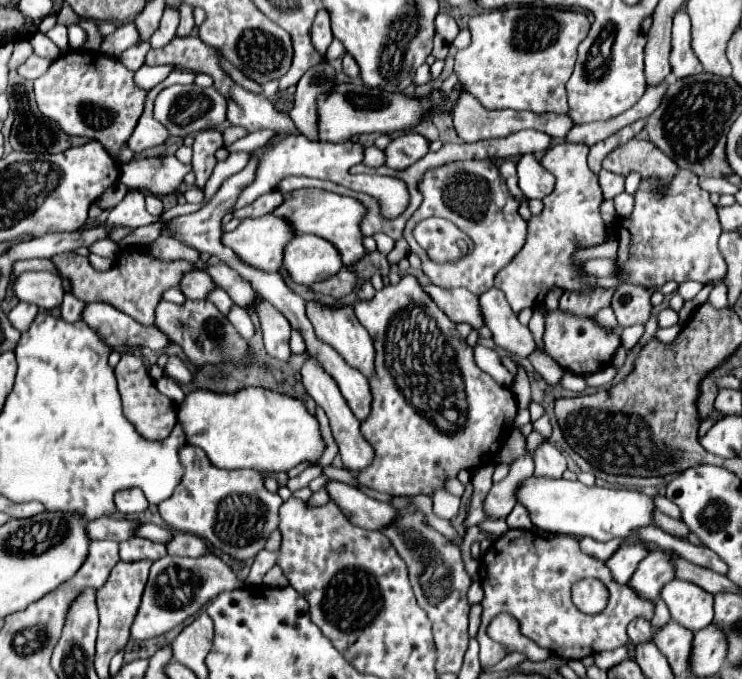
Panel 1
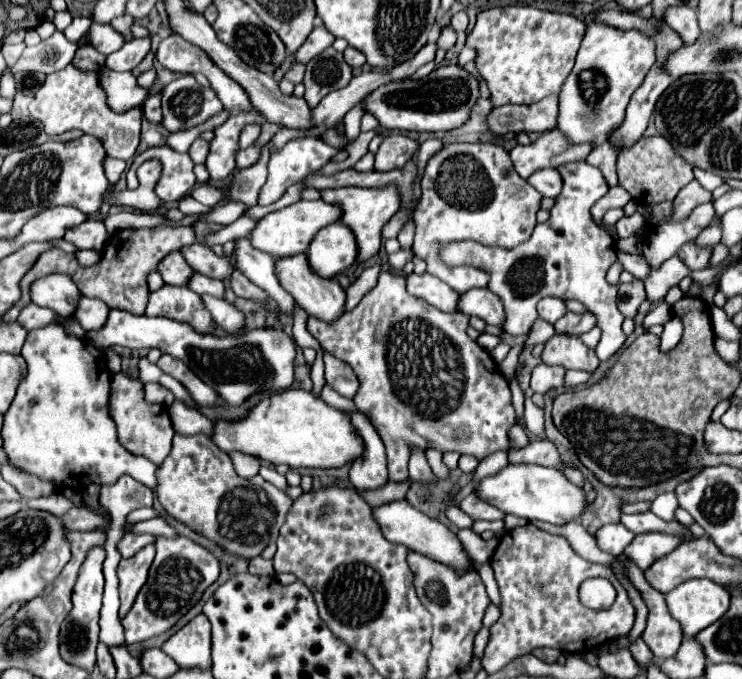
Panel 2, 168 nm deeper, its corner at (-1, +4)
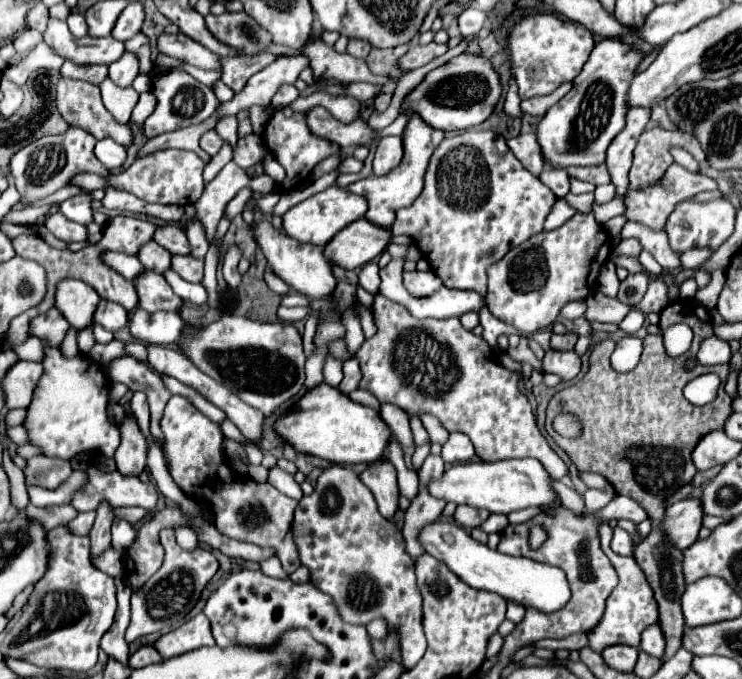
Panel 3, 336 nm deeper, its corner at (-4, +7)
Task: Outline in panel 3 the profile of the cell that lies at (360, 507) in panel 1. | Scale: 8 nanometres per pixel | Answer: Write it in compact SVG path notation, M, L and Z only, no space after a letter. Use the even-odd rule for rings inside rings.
M435 520L425 524L419 532L419 542L429 556L435 556L439 562L447 564L455 576L459 576L465 584L473 588L497 592L503 598L515 600L523 606L533 606L541 612L555 612L563 608L563 604L567 604L567 600L571 598L569 584L561 568L541 564L529 558L501 556L501 552L473 540L469 532L455 522Z

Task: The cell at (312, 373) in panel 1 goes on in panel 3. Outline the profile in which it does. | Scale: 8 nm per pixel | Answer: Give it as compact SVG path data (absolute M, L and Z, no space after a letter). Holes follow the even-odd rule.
M381 458L373 464L367 466L367 470L363 470L359 474L361 482L373 492L379 512L385 518L391 518L397 512L397 498L399 498L399 490L397 490L397 476L395 476L395 468L387 458Z

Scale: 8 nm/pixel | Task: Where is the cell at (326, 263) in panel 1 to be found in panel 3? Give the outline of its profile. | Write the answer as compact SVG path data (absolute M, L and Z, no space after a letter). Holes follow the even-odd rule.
M365 218L347 224L323 248L325 258L343 270L355 270L371 262L391 240L391 232L383 230Z

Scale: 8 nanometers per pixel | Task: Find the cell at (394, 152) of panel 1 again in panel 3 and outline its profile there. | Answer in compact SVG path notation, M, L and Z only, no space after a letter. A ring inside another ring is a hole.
M401 136L381 138L373 160L373 174L381 176L391 172L395 166L399 166L401 158L403 158L403 138Z

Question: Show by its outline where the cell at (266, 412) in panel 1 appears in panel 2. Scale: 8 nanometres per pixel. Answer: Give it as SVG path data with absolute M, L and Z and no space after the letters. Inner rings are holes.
M288 389L284 393L266 397L248 413L244 421L220 421L214 425L214 429L216 433L212 441L222 451L242 451L272 465L284 463L292 469L344 467L358 459L364 451L364 441L350 423L350 417L344 411L326 405L312 391L304 389Z

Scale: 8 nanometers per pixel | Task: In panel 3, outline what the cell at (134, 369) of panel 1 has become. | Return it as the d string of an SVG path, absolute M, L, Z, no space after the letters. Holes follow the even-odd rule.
M125 412L125 418L119 424L119 432L121 444L115 452L117 470L123 474L141 474L147 466L149 442L137 424L137 418L131 412Z

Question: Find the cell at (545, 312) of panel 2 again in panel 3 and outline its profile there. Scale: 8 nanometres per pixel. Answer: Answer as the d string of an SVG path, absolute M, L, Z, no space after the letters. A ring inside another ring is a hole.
M567 302L559 310L559 316L561 318L567 318L567 320L575 320L575 318L583 316L583 312L585 312L585 302Z

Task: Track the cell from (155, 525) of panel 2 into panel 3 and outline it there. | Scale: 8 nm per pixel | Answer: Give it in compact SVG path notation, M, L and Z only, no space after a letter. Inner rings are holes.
M95 512L79 514L79 516L69 524L69 530L75 532L75 534L89 534L89 530L91 530L91 526L93 526L93 520L95 520Z

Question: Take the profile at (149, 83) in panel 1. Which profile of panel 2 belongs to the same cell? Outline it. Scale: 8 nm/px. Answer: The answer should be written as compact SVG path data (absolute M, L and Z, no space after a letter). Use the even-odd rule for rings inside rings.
M104 67L98 75L100 75L100 85L108 95L108 107L112 111L124 113L144 103L148 89L142 89L132 73L116 73Z

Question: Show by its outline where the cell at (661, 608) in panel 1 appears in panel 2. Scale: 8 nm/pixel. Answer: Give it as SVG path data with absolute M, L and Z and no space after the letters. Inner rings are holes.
M531 521L539 529L549 533L560 533L562 537L570 539L570 545L588 561L596 561L596 563L604 563L610 567L610 563L614 561L614 557L602 553L594 541L594 537L580 525L580 521L568 521L564 525L552 525L552 523L543 523L542 521Z

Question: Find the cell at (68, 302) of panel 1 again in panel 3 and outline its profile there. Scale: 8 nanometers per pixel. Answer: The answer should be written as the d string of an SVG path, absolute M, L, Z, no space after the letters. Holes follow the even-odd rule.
M101 300L99 306L97 306L97 310L95 310L93 324L101 324L109 332L117 332L123 326L127 326L125 312L127 310L123 306L119 306L115 302L109 302L109 300Z

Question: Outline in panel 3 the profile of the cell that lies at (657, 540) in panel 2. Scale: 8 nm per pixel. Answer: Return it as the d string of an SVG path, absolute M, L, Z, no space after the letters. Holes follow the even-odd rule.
M697 498L679 500L665 510L663 518L663 534L665 538L679 550L689 548L699 534L703 510Z

